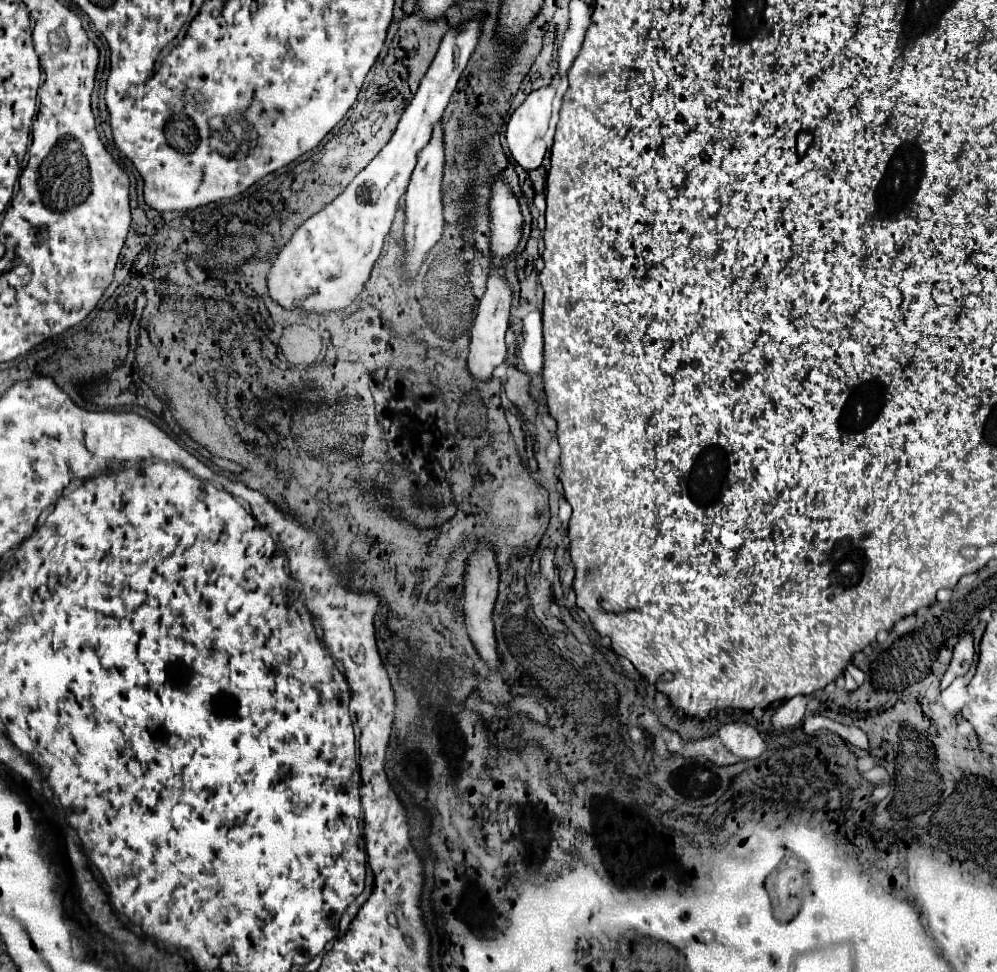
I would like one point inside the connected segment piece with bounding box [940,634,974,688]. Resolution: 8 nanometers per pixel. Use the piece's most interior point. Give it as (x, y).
(963, 651)

